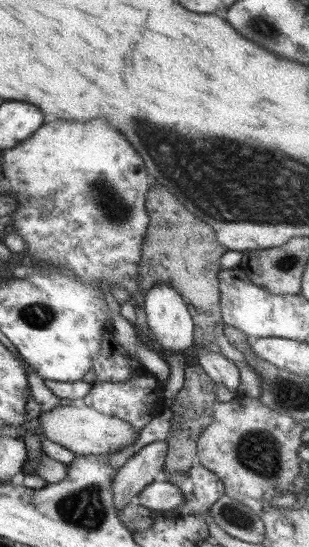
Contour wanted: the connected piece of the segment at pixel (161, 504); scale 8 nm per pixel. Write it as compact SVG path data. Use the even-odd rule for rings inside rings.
M153 482L146 487L135 499L139 504L152 511L169 511L183 506L183 492L169 482Z

